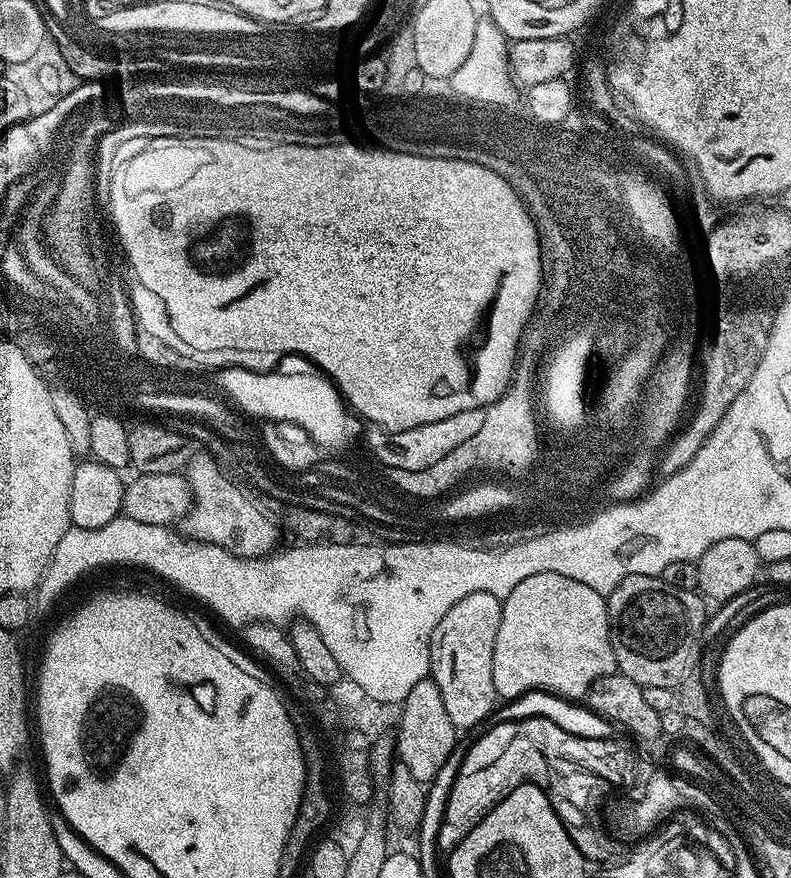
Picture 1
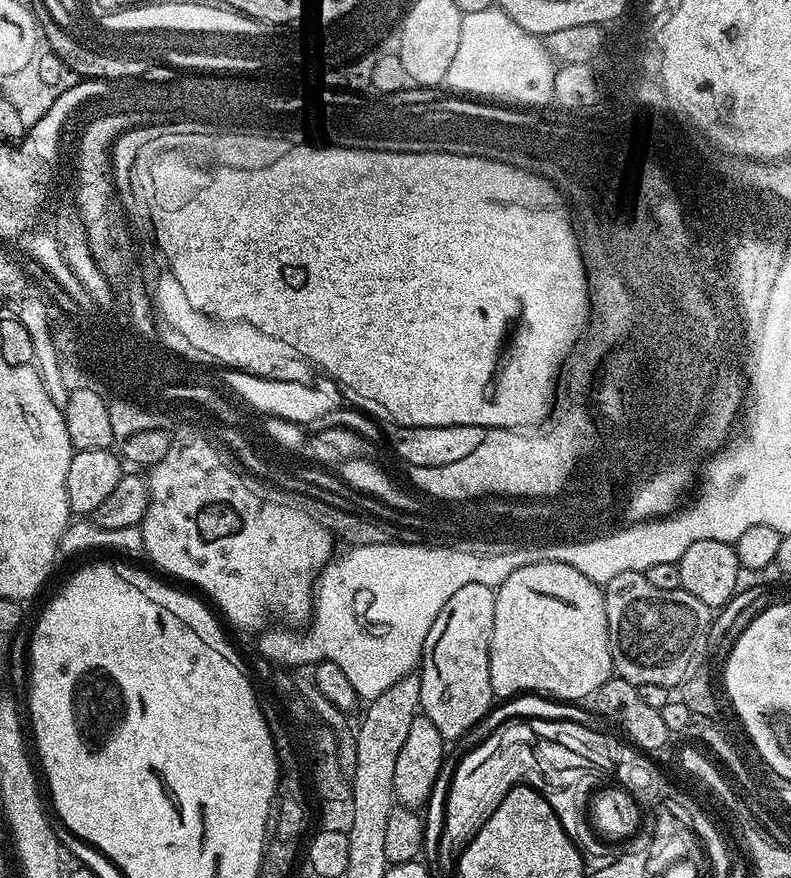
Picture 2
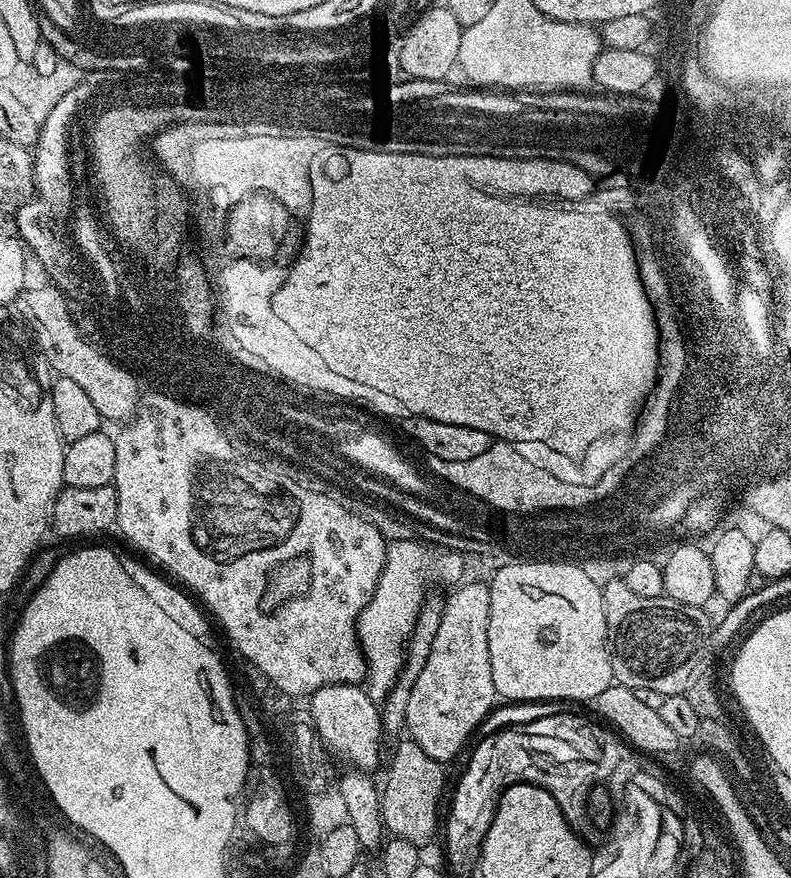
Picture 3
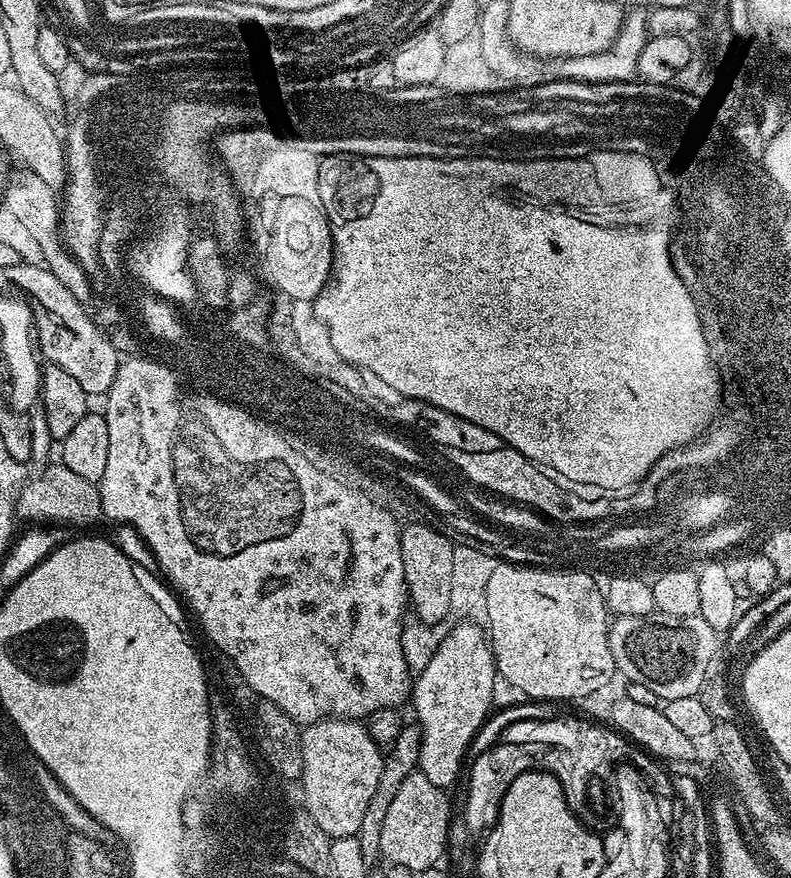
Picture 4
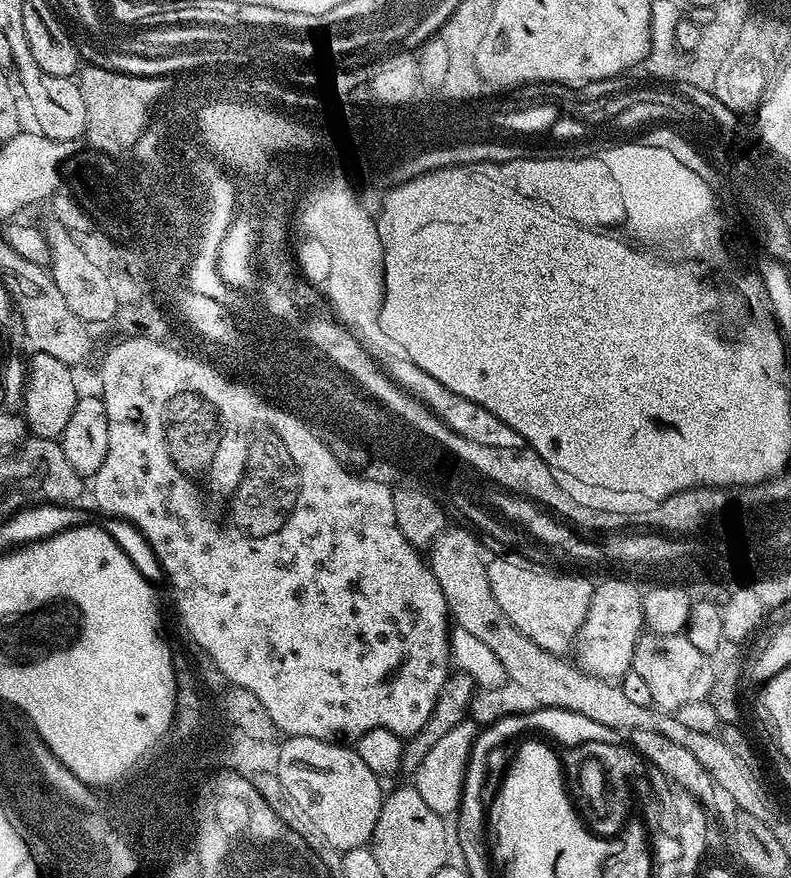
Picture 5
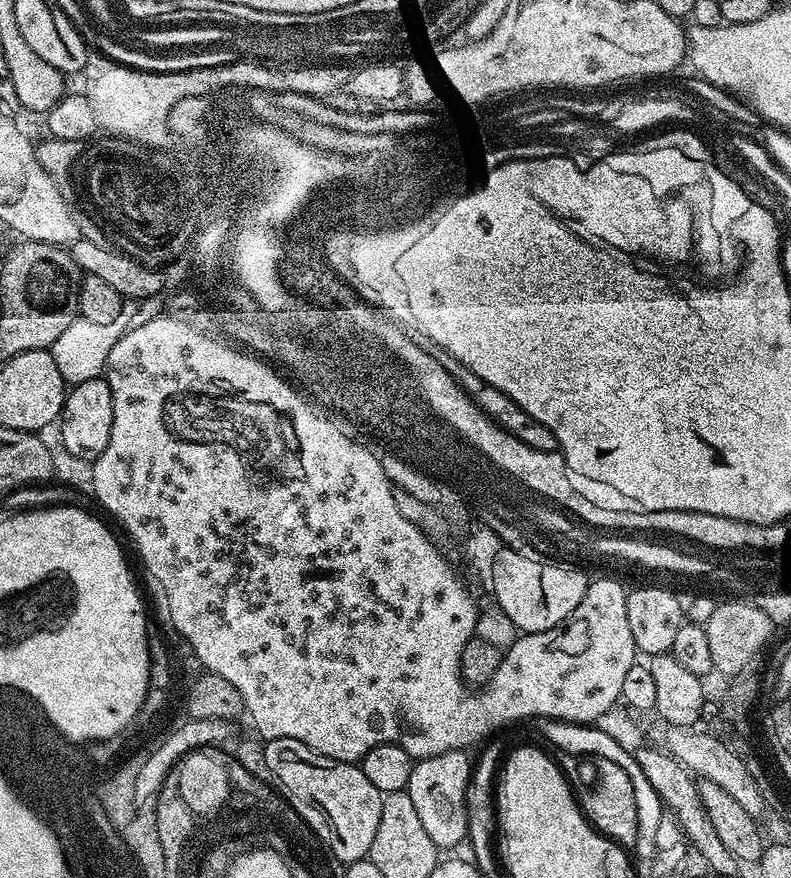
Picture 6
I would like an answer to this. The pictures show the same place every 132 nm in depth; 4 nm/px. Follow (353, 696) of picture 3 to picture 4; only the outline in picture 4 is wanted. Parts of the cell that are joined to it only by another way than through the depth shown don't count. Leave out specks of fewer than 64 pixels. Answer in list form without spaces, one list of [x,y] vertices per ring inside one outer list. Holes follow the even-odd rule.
[[[319,720],[307,725],[300,733],[302,746],[302,774],[298,784],[304,791],[304,805],[309,816],[318,828],[331,838],[337,836],[355,836],[362,826],[370,798],[377,789],[382,775],[385,753],[381,745],[375,744],[368,736],[368,729],[360,720]]]

